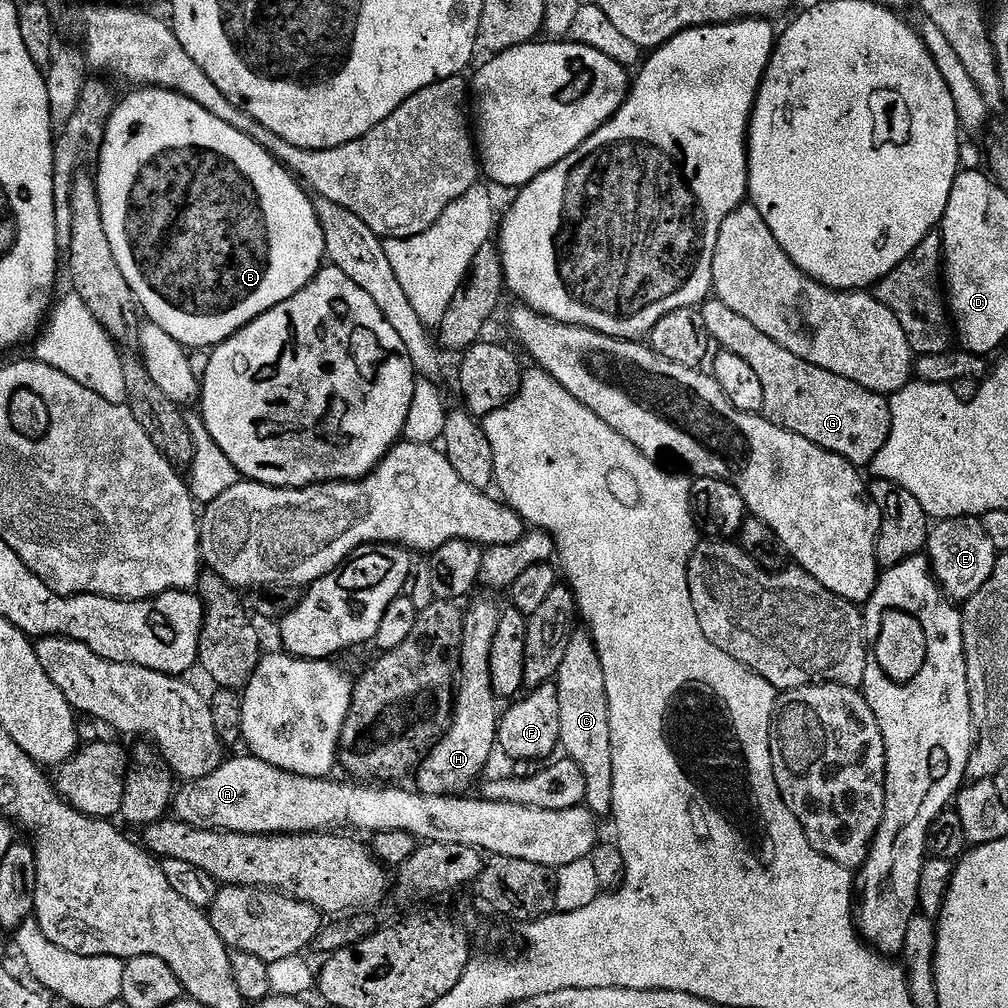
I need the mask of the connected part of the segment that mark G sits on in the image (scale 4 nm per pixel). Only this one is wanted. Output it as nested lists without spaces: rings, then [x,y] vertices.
[[[709,298],[699,305],[702,322],[706,322],[706,330],[713,341],[720,343],[719,347],[730,354],[742,358],[742,362],[750,362],[750,370],[758,374],[758,382],[762,382],[762,398],[764,399],[763,415],[768,421],[784,428],[790,434],[798,434],[806,438],[806,442],[814,442],[814,446],[822,446],[828,452],[846,458],[846,462],[855,464],[864,470],[871,465],[872,459],[886,446],[892,429],[889,397],[880,396],[876,392],[858,386],[858,382],[850,382],[850,378],[838,378],[838,374],[830,374],[830,370],[822,370],[822,366],[810,366],[802,358],[790,354],[790,350],[782,350],[774,338],[766,338],[758,326],[753,326],[740,314],[734,314],[726,302]]]

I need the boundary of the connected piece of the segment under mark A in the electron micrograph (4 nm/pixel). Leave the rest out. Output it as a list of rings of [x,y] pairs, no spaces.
[[[243,754],[244,756],[236,756],[225,759],[220,768],[201,780],[190,780],[183,785],[184,789],[177,791],[174,796],[174,816],[175,819],[181,820],[184,824],[189,824],[195,828],[205,828],[206,830],[214,830],[215,832],[241,832],[242,834],[250,834],[251,836],[266,836],[269,834],[324,834],[329,830],[352,830],[348,828],[365,828],[368,834],[375,834],[384,831],[404,831],[410,833],[417,840],[425,843],[442,844],[442,845],[462,845],[477,848],[480,851],[490,856],[502,856],[508,858],[518,858],[519,861],[534,862],[536,865],[546,865],[548,868],[557,870],[565,865],[572,864],[576,860],[587,858],[597,844],[598,824],[597,817],[593,815],[586,806],[579,808],[571,808],[570,810],[538,810],[537,808],[518,806],[512,803],[498,803],[496,801],[487,801],[483,798],[470,800],[471,797],[452,797],[452,796],[426,796],[417,791],[402,790],[400,786],[365,786],[360,782],[348,782],[352,784],[339,784],[336,778],[325,778],[315,780],[314,778],[306,778],[298,774],[290,774],[286,770],[278,770],[274,766],[270,766],[266,762],[262,762],[257,756],[251,754]]]

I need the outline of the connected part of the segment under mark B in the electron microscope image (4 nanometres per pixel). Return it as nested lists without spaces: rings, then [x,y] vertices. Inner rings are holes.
[[[144,86],[139,90],[132,90],[125,100],[123,97],[117,103],[116,109],[112,111],[110,122],[106,126],[106,138],[96,170],[94,179],[96,193],[102,206],[102,226],[106,226],[106,238],[110,238],[110,250],[114,250],[114,259],[118,262],[118,267],[122,269],[122,278],[130,282],[130,290],[136,295],[136,303],[142,309],[143,315],[151,323],[162,326],[162,330],[170,334],[170,338],[174,338],[189,350],[195,350],[195,348],[211,350],[217,344],[223,344],[235,332],[247,326],[250,321],[266,314],[274,306],[286,302],[286,298],[298,294],[298,290],[305,288],[325,263],[322,226],[318,222],[313,197],[305,191],[301,181],[267,149],[258,142],[254,142],[254,138],[222,122],[222,118],[214,118],[214,114],[198,106],[196,100],[171,92],[169,88]]]

